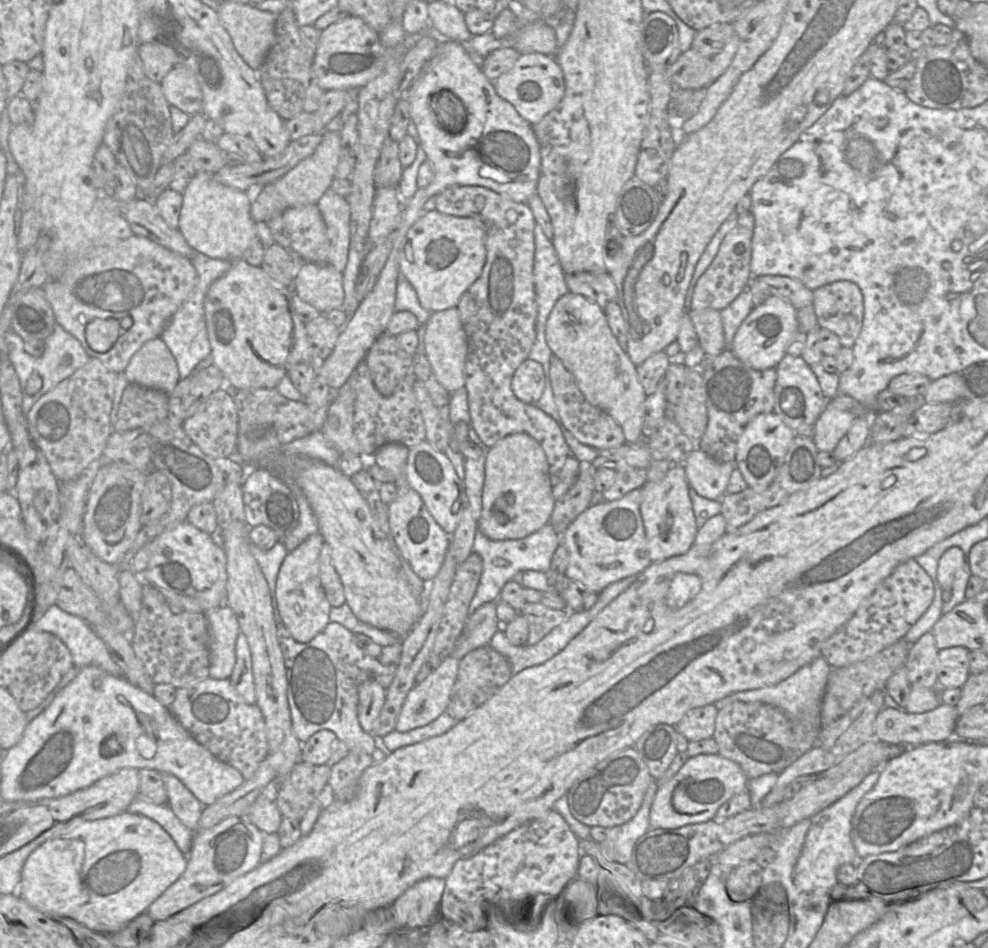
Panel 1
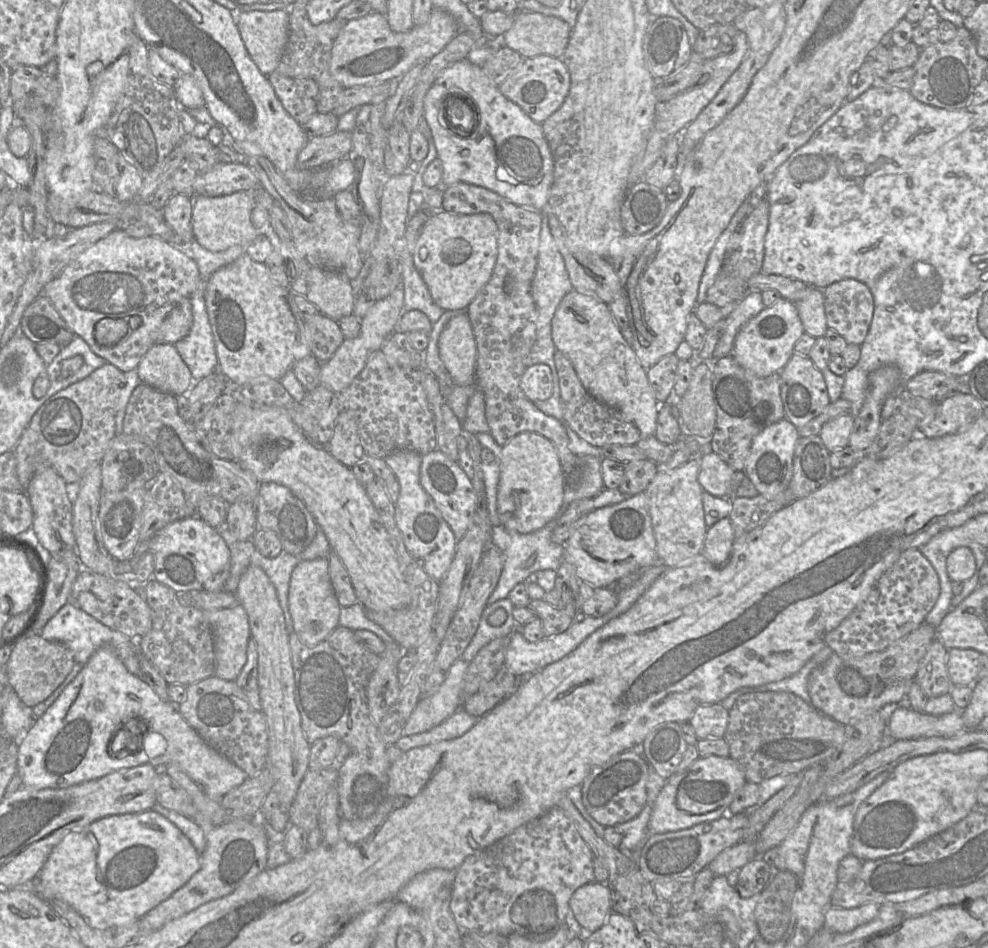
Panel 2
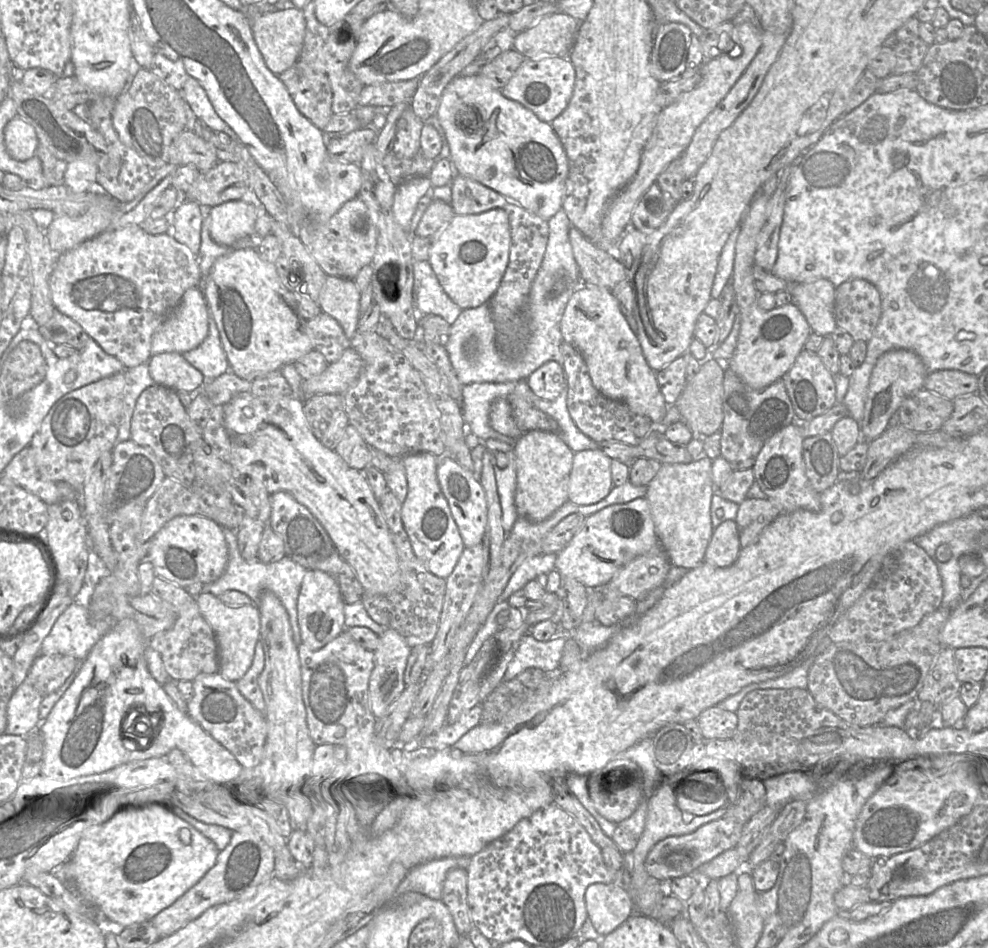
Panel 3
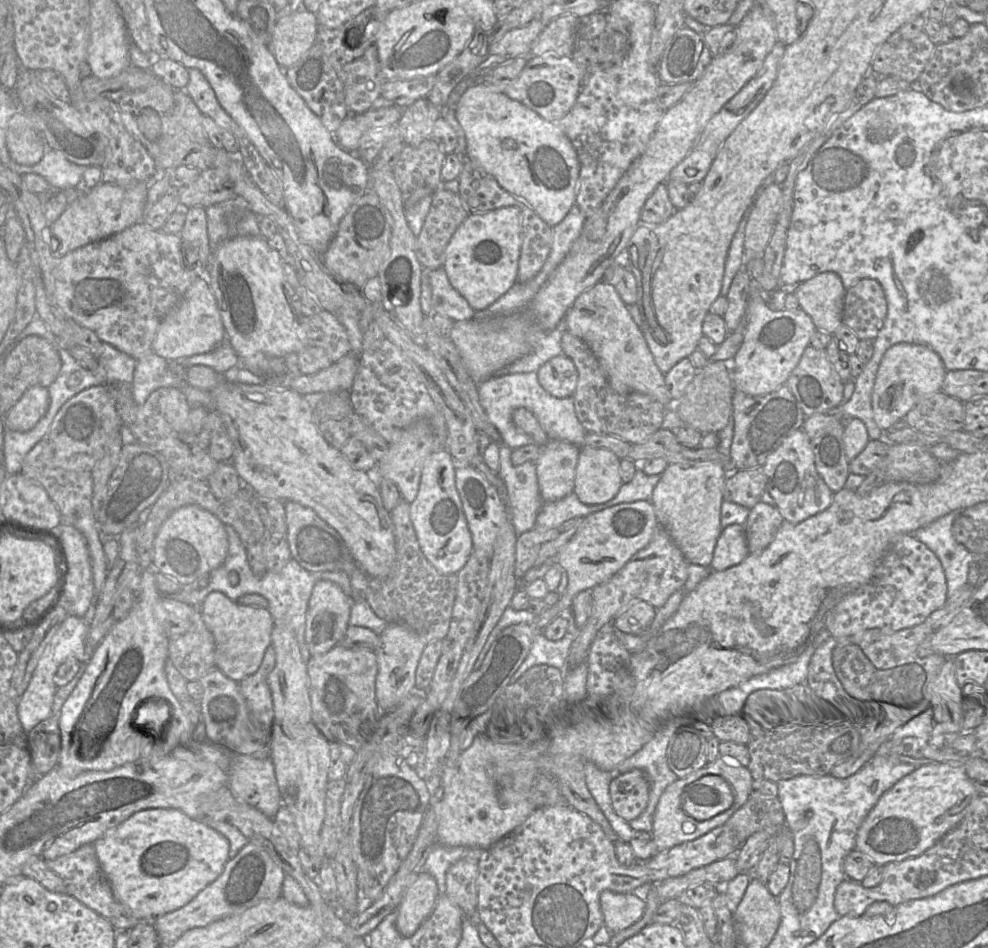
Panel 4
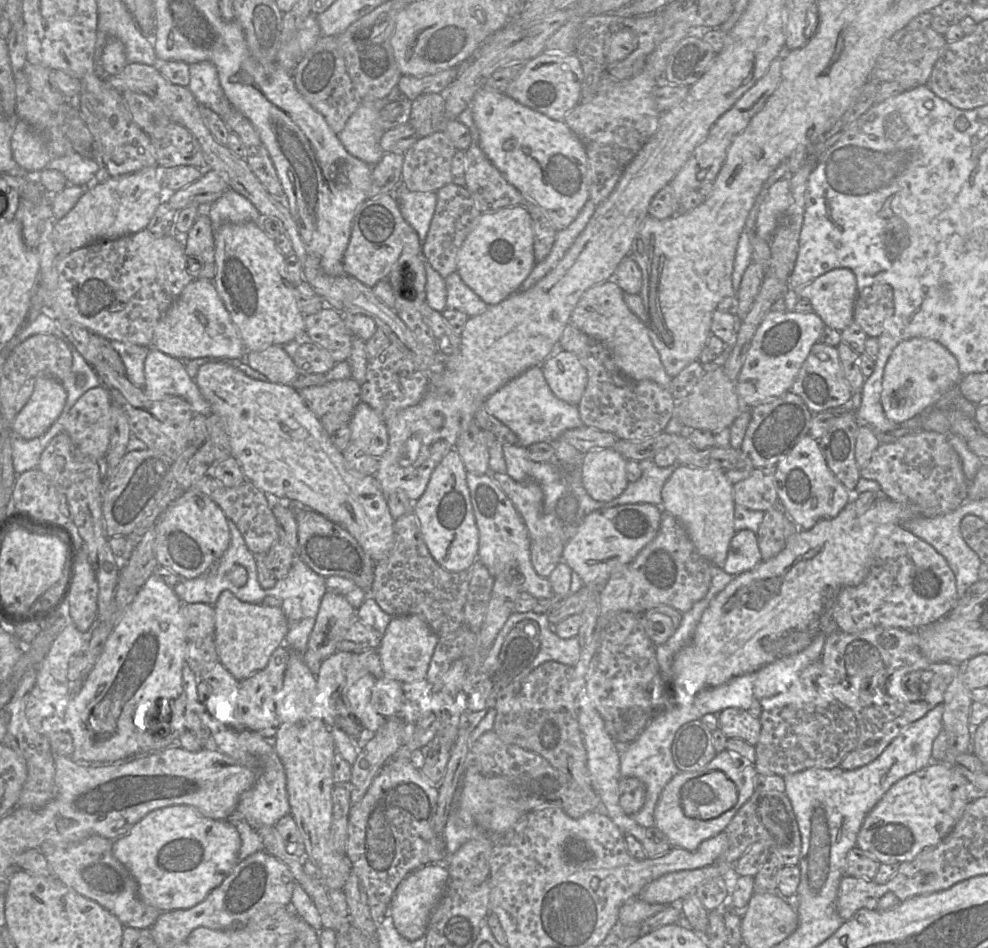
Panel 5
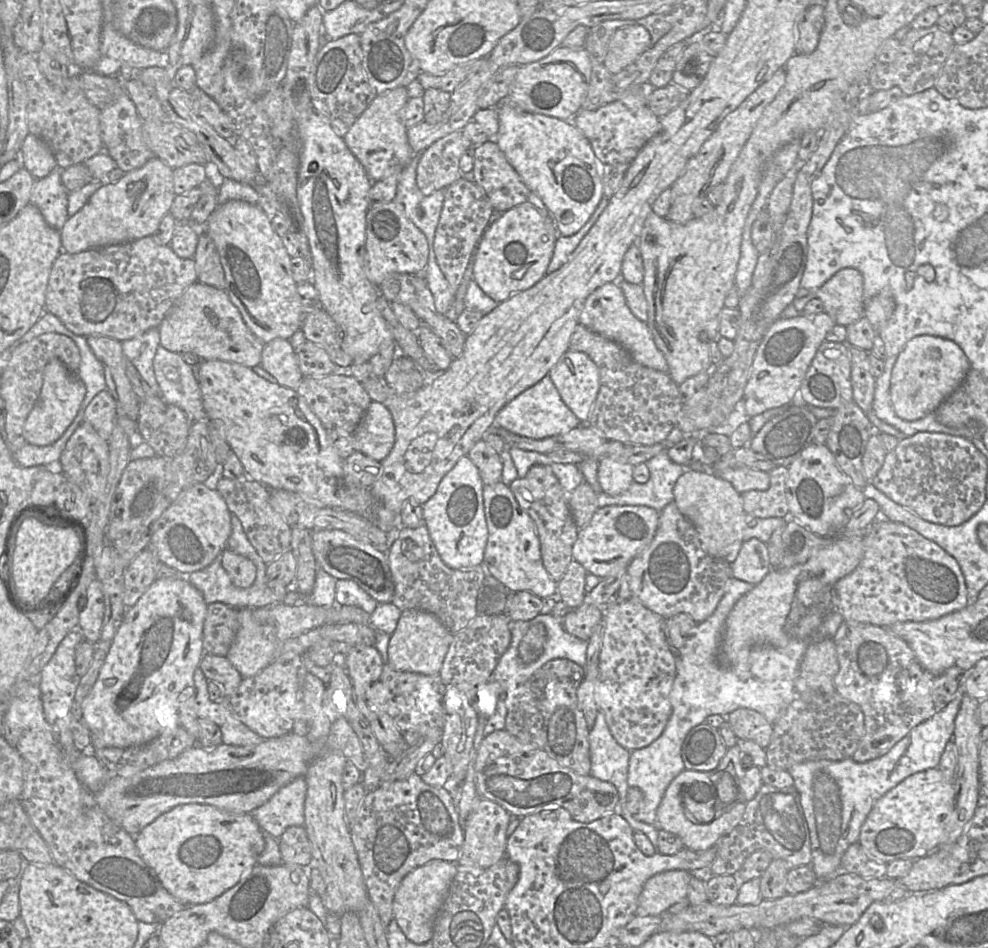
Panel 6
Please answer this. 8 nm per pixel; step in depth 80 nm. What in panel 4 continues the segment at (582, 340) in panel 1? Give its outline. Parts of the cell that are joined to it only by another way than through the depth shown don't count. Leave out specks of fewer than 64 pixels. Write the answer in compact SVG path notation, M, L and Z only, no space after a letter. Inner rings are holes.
M599 282L582 292L565 316L565 330L591 348L616 392L647 394L667 408L674 405L665 384L665 374L656 365L640 326L633 321L613 285Z

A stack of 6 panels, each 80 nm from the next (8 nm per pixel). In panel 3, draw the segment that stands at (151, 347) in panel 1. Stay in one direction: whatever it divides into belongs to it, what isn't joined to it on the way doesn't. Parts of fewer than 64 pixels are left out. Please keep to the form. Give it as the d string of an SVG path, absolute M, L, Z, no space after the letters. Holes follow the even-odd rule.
M180 353L152 355L147 363L155 385L173 389L178 393L195 394L202 391L206 383L203 374L189 364Z

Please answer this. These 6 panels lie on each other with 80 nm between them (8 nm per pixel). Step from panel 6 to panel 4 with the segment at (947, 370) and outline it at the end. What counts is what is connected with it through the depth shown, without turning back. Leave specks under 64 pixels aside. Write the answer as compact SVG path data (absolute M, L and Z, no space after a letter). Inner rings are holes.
M899 343L883 355L872 392L872 409L878 427L886 431L901 421L926 396L939 392L947 369L933 349L920 343Z

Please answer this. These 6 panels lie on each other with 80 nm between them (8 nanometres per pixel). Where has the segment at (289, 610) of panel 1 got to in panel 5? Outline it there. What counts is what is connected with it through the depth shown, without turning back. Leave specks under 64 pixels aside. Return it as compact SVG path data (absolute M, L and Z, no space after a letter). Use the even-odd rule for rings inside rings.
M328 590L323 596L311 631L308 647L321 661L338 651L338 645L353 623L356 609L347 599Z

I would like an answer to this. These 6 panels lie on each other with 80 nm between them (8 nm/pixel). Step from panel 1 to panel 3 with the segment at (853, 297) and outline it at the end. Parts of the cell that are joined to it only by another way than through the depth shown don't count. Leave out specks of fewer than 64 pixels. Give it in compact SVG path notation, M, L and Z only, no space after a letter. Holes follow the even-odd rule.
M848 280L836 287L836 326L848 332L855 341L871 339L881 314L881 294L868 280Z

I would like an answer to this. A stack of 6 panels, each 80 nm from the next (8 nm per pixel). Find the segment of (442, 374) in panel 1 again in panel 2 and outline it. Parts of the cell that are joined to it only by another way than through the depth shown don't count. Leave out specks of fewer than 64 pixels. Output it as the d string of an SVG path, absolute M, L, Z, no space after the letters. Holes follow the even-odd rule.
M465 312L453 316L438 339L440 358L454 385L474 383L477 346Z

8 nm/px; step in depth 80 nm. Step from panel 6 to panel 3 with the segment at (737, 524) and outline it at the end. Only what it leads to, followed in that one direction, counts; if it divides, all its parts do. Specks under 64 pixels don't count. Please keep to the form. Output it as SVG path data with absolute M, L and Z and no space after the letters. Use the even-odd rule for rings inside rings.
M702 456L690 463L662 464L647 486L646 498L655 523L659 545L672 566L692 569L705 561L714 528L711 500L717 492L712 481L712 459Z

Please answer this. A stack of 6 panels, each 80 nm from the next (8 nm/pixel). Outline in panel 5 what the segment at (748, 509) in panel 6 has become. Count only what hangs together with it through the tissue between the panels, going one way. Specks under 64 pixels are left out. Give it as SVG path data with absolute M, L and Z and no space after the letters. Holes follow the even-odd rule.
M775 467L755 468L749 476L733 484L736 505L765 512L781 508L776 488Z

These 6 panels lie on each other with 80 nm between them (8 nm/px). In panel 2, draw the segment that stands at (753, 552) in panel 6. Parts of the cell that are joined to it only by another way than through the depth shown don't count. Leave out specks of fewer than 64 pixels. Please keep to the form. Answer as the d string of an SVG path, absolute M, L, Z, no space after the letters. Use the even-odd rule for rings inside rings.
M729 517L721 518L707 529L702 554L715 566L724 565L732 551L735 535Z

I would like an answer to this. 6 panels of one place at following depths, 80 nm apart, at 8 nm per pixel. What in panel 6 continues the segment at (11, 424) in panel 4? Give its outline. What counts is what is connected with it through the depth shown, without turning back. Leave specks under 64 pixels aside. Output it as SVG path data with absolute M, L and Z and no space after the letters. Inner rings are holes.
M53 359L45 369L39 399L25 422L23 429L25 441L36 446L49 446L57 442L77 417L85 394L86 387L77 375L70 372L60 360Z

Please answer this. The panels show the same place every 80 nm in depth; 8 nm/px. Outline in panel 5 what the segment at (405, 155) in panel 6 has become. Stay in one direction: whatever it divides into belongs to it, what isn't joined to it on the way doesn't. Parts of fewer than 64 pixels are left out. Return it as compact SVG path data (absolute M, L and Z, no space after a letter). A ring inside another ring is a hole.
M381 99L360 106L337 134L352 156L370 166L376 165L385 153L380 147L380 139L385 129L380 124L379 115L386 103L386 99Z

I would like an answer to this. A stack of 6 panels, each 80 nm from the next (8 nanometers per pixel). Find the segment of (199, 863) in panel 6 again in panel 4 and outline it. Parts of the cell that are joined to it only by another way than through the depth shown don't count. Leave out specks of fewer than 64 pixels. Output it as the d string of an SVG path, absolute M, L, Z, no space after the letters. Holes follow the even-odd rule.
M176 809L136 812L94 847L114 897L141 922L153 922L186 905L223 872L230 859L224 835Z

